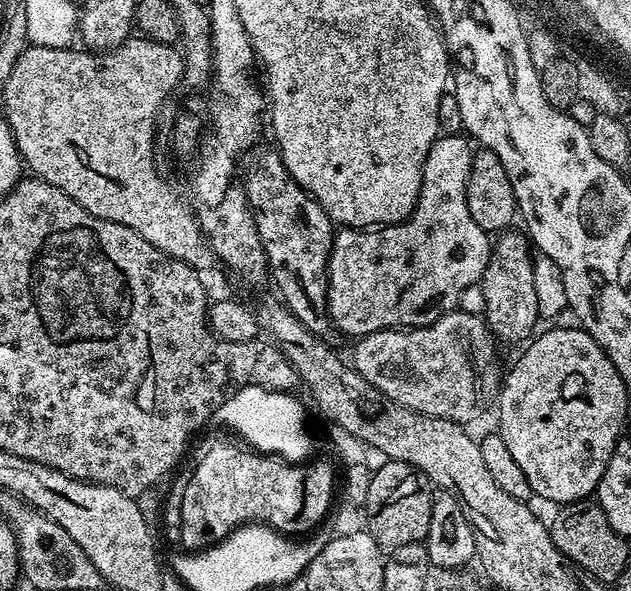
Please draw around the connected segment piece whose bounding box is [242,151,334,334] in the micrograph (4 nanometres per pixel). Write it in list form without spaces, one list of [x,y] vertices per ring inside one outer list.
[[[275,151],[268,152],[260,160],[260,173],[252,176],[242,184],[248,204],[256,214],[258,234],[262,238],[264,253],[268,259],[271,279],[288,295],[287,307],[296,313],[296,317],[304,322],[309,330],[324,334],[330,328],[328,314],[328,259],[332,253],[334,239],[334,222],[322,210],[322,206],[308,195],[305,188],[297,180],[293,180],[284,169],[284,162]]]

